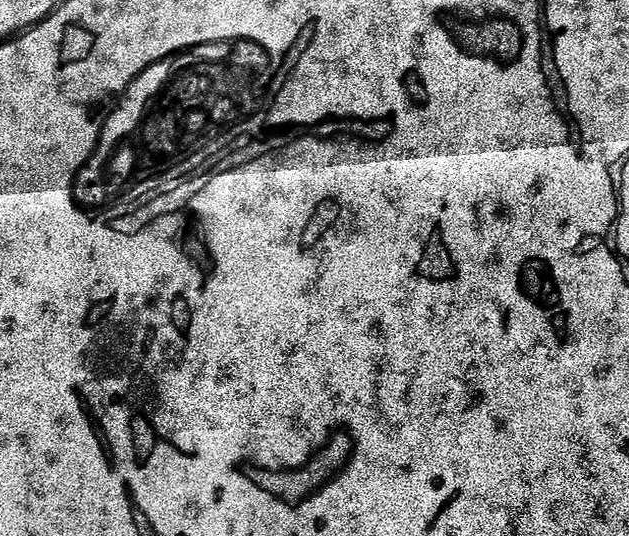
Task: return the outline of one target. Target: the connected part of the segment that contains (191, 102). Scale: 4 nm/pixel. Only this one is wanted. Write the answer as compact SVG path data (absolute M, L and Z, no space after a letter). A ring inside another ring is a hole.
M251 34L207 38L207 42L191 42L191 46L199 49L197 55L187 56L188 46L179 46L179 50L163 54L163 58L145 60L141 68L133 72L131 82L127 82L119 94L111 94L107 106L99 110L99 130L95 130L95 142L91 142L91 155L75 166L71 186L67 186L71 206L75 206L83 218L99 218L99 214L111 214L111 210L119 210L119 206L127 206L127 202L139 202L139 198L147 198L147 194L163 194L163 178L171 178L171 174L175 174L179 166L187 166L191 158L207 154L207 150L219 146L223 138L239 134L239 130L251 126L255 118L267 118L267 114L275 110L275 102L283 98L283 90L291 86L291 74L295 74L291 58L279 58L267 42L251 38ZM221 40L231 40L237 54L211 58L207 49Z

